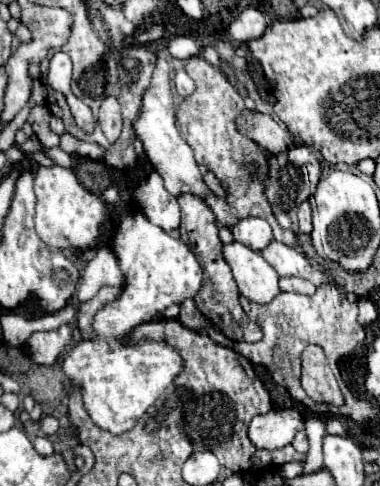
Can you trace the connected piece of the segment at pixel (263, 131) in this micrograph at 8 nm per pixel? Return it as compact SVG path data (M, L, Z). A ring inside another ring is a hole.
M244 110L238 120L238 130L254 140L260 148L272 152L272 154L280 154L284 150L288 150L290 146L290 134L286 128L282 128L272 116L268 114L260 114L260 112L252 112L252 110Z

